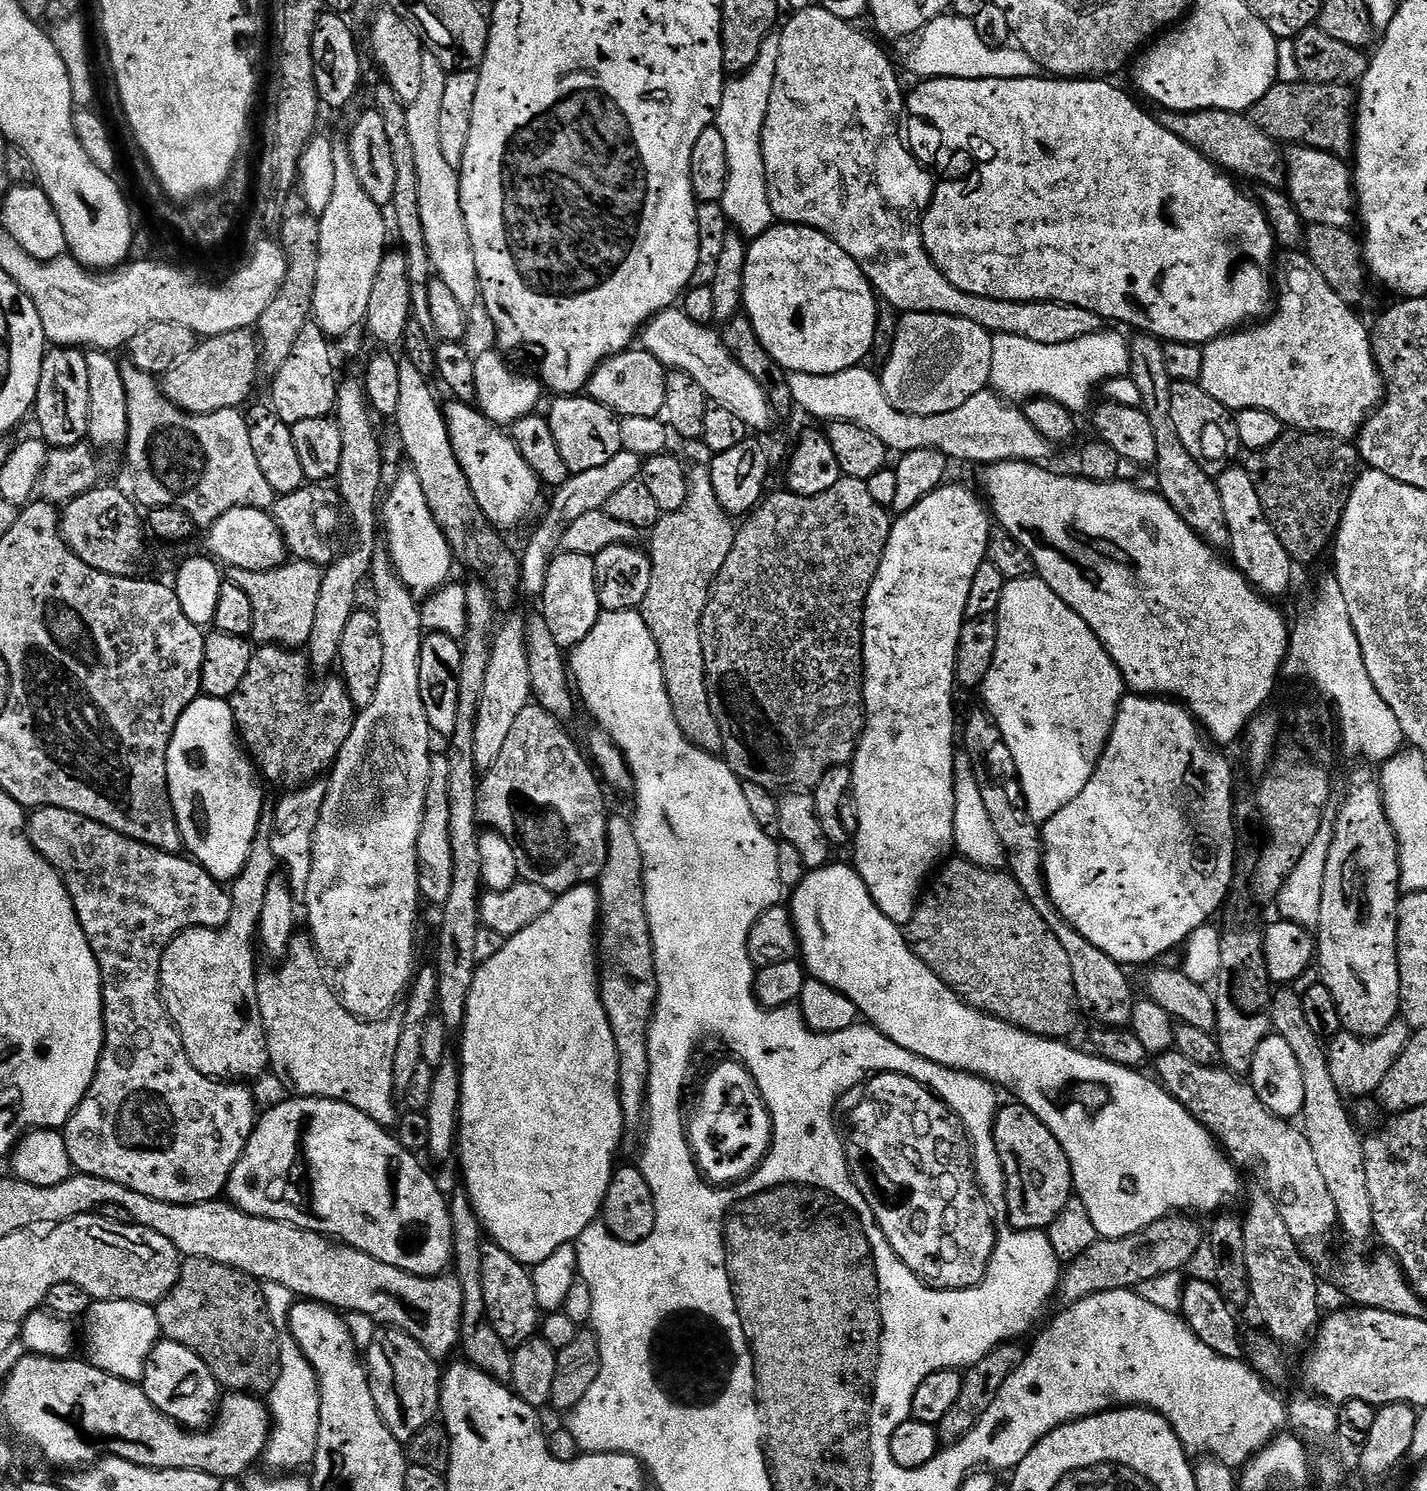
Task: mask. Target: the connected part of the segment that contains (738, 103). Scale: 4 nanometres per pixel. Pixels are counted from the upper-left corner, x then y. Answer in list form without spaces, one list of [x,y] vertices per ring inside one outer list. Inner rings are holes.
[[[779,35],[768,36],[766,42],[762,42],[762,50],[758,50],[758,58],[754,58],[754,66],[750,66],[748,72],[725,83],[722,106],[716,112],[714,126],[726,142],[730,174],[726,182],[726,194],[720,199],[719,204],[697,205],[699,258],[691,283],[693,288],[712,284],[730,225],[745,238],[761,236],[766,229],[773,227],[774,217],[768,201],[768,183],[762,158],[762,126],[766,122],[766,106],[770,106],[770,90],[774,90],[774,70],[778,70],[779,45]],[[726,219],[732,224],[728,224]]]

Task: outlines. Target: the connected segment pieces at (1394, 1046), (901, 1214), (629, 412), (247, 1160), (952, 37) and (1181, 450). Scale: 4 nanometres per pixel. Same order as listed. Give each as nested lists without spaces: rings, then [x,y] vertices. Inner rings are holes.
[[[1397,1022],[1389,1026],[1382,1034],[1365,1038],[1353,1036],[1351,1032],[1341,1031],[1339,1036],[1333,1036],[1327,1045],[1328,1065],[1330,1074],[1334,1078],[1336,1088],[1343,1092],[1345,1097],[1368,1096],[1379,1093],[1386,1074],[1390,1074],[1390,1068],[1406,1050],[1410,1029],[1407,1024]]]
[[[881,1073],[863,1085],[863,1092],[864,1097],[852,1112],[848,1132],[846,1128],[848,1170],[866,1198],[882,1234],[901,1262],[931,1287],[941,1290],[975,1288],[988,1273],[998,1227],[992,1221],[993,1210],[976,1181],[972,1145],[963,1124],[930,1089],[906,1076]]]
[[[625,350],[598,365],[592,379],[588,381],[586,392],[599,404],[616,413],[617,417],[659,417],[666,402],[667,377],[664,364],[658,362],[654,354],[643,350]]]
[[[296,1096],[288,1099],[292,1100],[284,1100],[281,1104],[274,1105],[265,1116],[263,1113],[257,1119],[256,1126],[252,1129],[248,1139],[248,1145],[244,1147],[244,1152],[238,1158],[238,1162],[228,1179],[227,1203],[251,1216],[291,1224],[294,1228],[301,1228],[307,1232],[317,1232],[320,1236],[335,1238],[339,1243],[346,1244],[349,1248],[356,1248],[362,1254],[370,1254],[370,1258],[374,1258],[378,1262],[386,1262],[386,1266],[394,1266],[406,1274],[429,1278],[445,1275],[454,1264],[452,1223],[450,1222],[450,1210],[448,1209],[449,1197],[440,1193],[435,1178],[420,1165],[421,1157],[417,1153],[403,1148],[396,1140],[395,1135],[385,1125],[374,1122],[374,1118],[362,1114],[362,1110],[354,1110],[354,1106],[350,1106],[346,1102],[327,1100],[317,1096]]]
[[[955,14],[936,16],[919,33],[916,49],[908,56],[908,68],[916,78],[966,78],[967,80],[1017,80],[1041,75],[1034,58],[1019,46],[991,48],[978,38],[975,23]],[[920,40],[920,41],[919,41]]]
[[[1136,334],[1133,337],[1130,340],[1130,375],[1132,384],[1138,386],[1140,407],[1150,418],[1150,426],[1154,426],[1154,438],[1158,441],[1154,465],[1156,480],[1160,483],[1158,491],[1166,498],[1166,502],[1170,502],[1170,506],[1174,506],[1174,510],[1178,510],[1182,522],[1193,528],[1206,543],[1217,550],[1227,549],[1230,545],[1230,526],[1226,526],[1226,513],[1222,511],[1222,494],[1218,494],[1215,479],[1205,474],[1202,466],[1190,458],[1190,450],[1182,446],[1182,438],[1178,438],[1178,430],[1174,430],[1174,422],[1170,422],[1170,394],[1174,382],[1170,374],[1166,374],[1164,344],[1147,334]]]

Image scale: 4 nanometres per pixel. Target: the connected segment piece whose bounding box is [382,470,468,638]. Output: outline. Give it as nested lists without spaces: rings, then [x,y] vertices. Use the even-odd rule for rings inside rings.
[[[405,470],[393,482],[392,493],[389,496],[387,493],[382,504],[382,532],[383,535],[384,532],[388,535],[386,551],[405,588],[416,598],[422,598],[427,592],[437,591],[428,601],[420,604],[420,617],[425,633],[441,632],[447,636],[463,637],[468,631],[465,585],[448,584],[445,588],[440,588],[452,572],[454,557],[430,506],[426,506],[426,494],[422,494],[422,486],[415,472]]]

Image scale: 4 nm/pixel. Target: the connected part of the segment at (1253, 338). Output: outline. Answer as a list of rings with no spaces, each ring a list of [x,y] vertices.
[[[1292,250],[1285,256],[1288,257],[1285,258],[1284,265],[1282,265],[1282,260],[1278,268],[1278,299],[1275,301],[1274,311],[1263,322],[1253,323],[1243,330],[1229,332],[1227,336],[1220,336],[1217,340],[1203,345],[1202,374],[1198,383],[1202,386],[1202,390],[1206,390],[1206,394],[1210,394],[1210,398],[1222,402],[1222,406],[1226,406],[1233,414],[1242,410],[1270,410],[1270,414],[1277,416],[1289,429],[1318,432],[1322,436],[1334,436],[1337,440],[1351,441],[1353,438],[1359,437],[1365,420],[1380,407],[1386,395],[1384,380],[1380,376],[1380,369],[1376,367],[1376,359],[1372,353],[1369,325],[1366,326],[1360,321],[1360,316],[1356,313],[1359,311],[1353,305],[1338,298],[1338,294],[1334,294],[1334,286],[1330,286],[1330,282],[1326,282],[1326,278],[1322,278],[1318,266],[1314,266],[1312,259],[1303,251]]]

